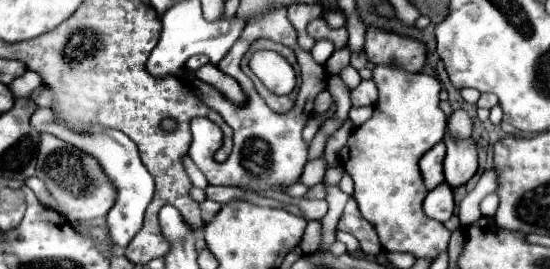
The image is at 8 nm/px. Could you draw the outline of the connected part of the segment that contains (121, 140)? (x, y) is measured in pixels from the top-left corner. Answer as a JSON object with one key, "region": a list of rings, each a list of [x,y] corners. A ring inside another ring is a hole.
{"region":[[[38,110],[32,116],[32,124],[36,128],[40,128],[40,132],[50,132],[50,134],[74,144],[76,148],[96,156],[98,162],[102,164],[102,168],[108,172],[110,180],[116,184],[118,200],[116,200],[114,208],[108,212],[106,220],[108,220],[108,228],[110,228],[113,243],[124,247],[142,228],[146,208],[152,202],[152,196],[154,196],[154,178],[144,168],[144,164],[142,164],[142,160],[138,156],[136,144],[126,134],[122,134],[120,130],[108,130],[104,126],[92,126],[88,130],[90,134],[86,132],[86,136],[84,136],[84,132],[76,132],[76,130],[70,132],[66,126],[58,124],[54,118],[56,116],[52,114],[52,110]]]}

